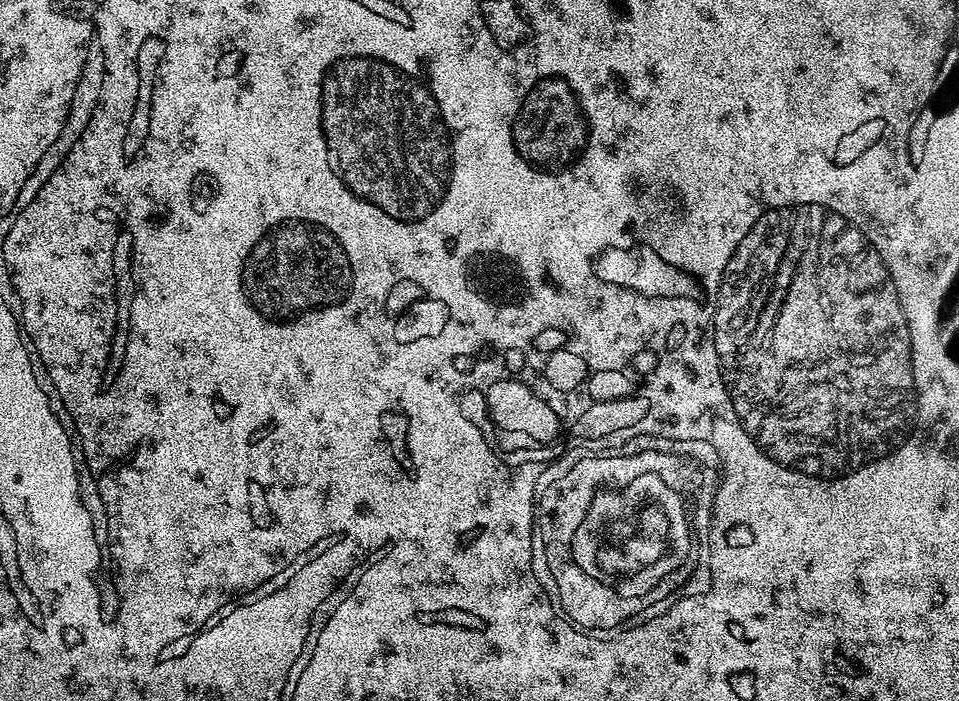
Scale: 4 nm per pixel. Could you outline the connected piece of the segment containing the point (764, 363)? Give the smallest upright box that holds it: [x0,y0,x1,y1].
[712,202,916,482]

